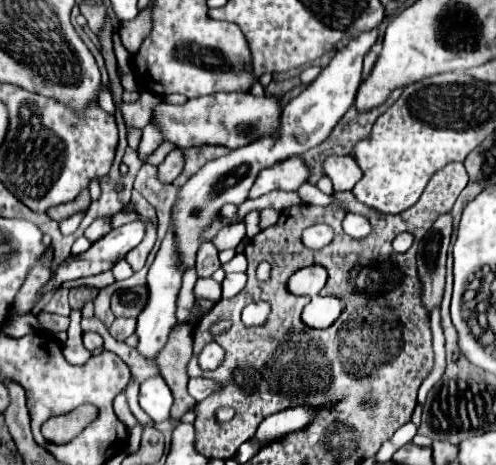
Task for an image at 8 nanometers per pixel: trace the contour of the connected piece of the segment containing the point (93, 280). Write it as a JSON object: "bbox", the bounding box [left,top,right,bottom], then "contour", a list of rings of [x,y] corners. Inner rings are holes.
{"bbox":[61,270,115,289],"contour":[[[109,270],[95,276],[80,278],[73,281],[67,281],[66,283],[63,283],[61,287],[70,289],[72,287],[79,286],[91,286],[103,289],[107,286],[112,285],[114,282],[115,278],[113,276],[113,273],[111,270]]]}

